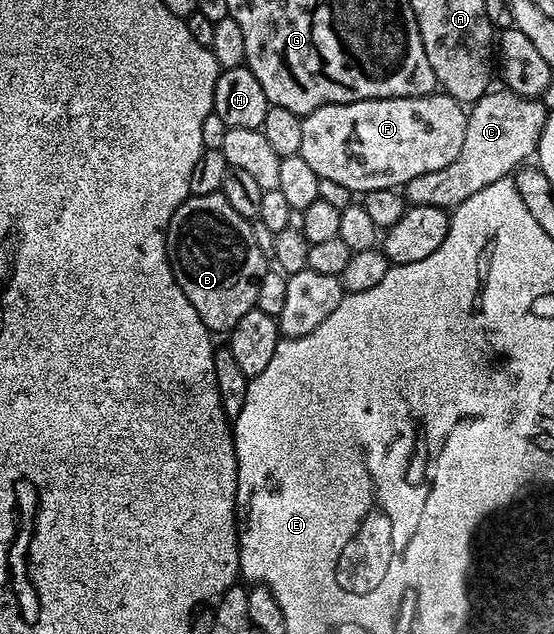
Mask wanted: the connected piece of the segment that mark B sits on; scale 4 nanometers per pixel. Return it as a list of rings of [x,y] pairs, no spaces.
[[[221,192],[188,196],[171,217],[167,230],[167,259],[171,261],[171,271],[181,292],[185,292],[189,304],[197,308],[197,316],[201,316],[201,320],[212,332],[230,332],[241,320],[241,316],[245,316],[245,312],[256,309],[257,288],[269,269],[269,258],[257,246],[251,225],[248,219],[242,218],[227,203]]]

